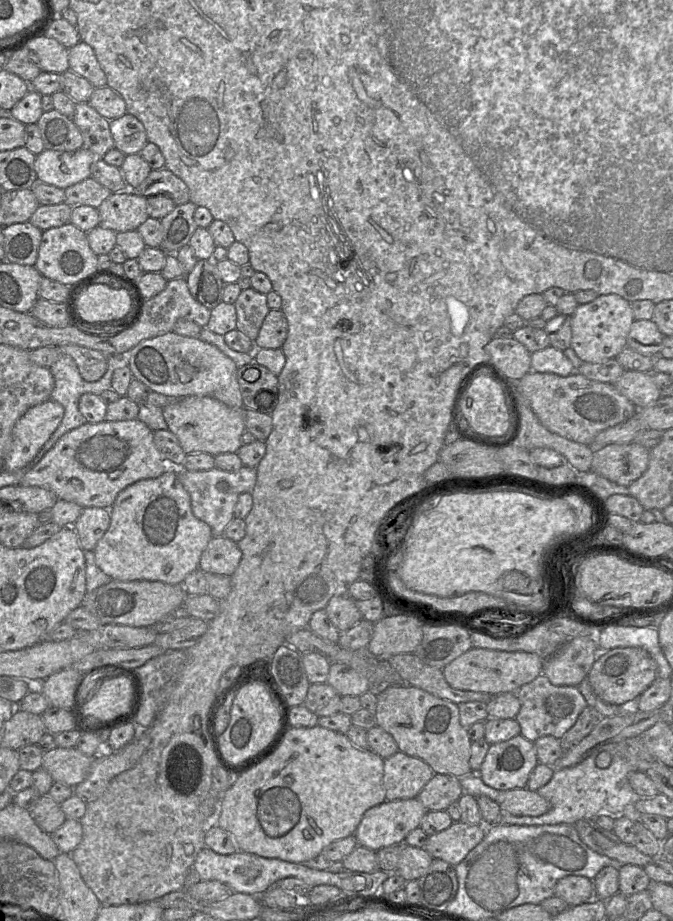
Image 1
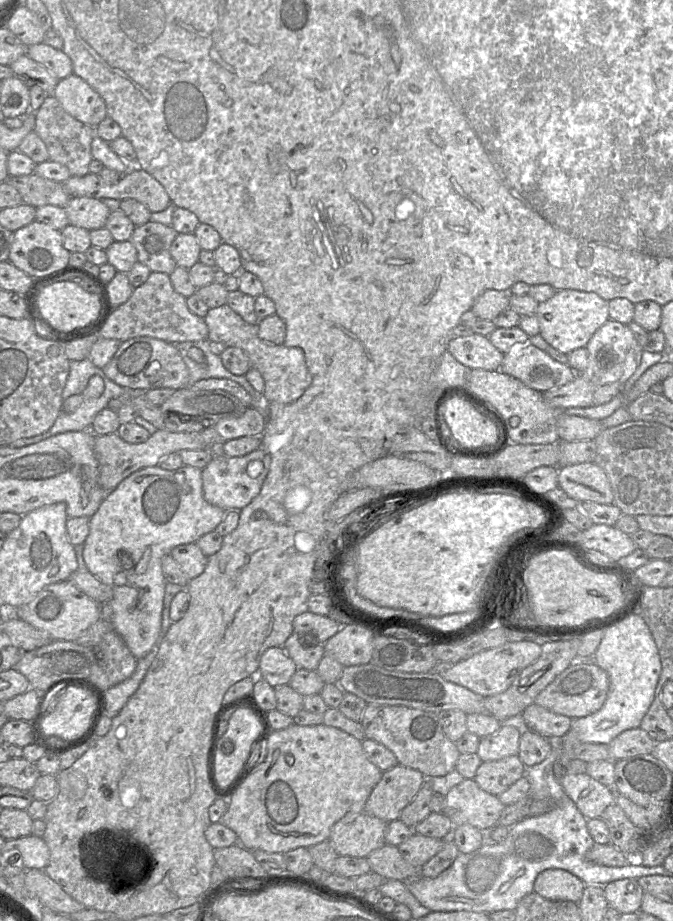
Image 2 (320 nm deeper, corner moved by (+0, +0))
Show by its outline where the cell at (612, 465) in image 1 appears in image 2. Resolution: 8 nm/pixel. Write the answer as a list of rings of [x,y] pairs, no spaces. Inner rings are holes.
[[[595,462],[558,466],[558,486],[579,502],[614,502],[606,472]]]

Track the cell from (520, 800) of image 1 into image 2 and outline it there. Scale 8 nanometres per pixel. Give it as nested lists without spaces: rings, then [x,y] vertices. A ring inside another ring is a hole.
[[[464,779],[460,784],[451,788],[445,796],[443,813],[451,819],[454,826],[469,824],[485,833],[498,825],[498,820],[504,808],[505,805],[502,804],[498,796],[484,791],[474,779]]]

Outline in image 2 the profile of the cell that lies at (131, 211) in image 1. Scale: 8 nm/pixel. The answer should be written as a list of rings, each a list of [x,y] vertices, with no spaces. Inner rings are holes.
[[[85,196],[70,197],[64,209],[70,224],[89,231],[104,227],[111,212],[100,199]]]

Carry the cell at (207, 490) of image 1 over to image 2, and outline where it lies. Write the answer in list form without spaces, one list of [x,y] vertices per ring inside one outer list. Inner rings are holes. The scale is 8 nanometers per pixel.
[[[261,447],[240,457],[214,455],[211,462],[202,469],[203,496],[208,503],[223,510],[241,511],[259,494],[269,468],[270,456]],[[255,461],[262,462],[263,470],[259,476],[251,478],[247,473],[247,467],[250,463]]]

